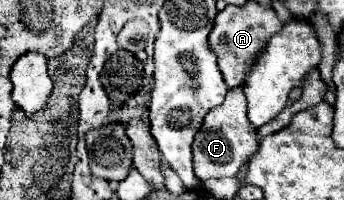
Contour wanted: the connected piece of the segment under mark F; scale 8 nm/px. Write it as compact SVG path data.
M233 88L227 92L223 104L211 108L207 112L201 130L195 134L193 142L193 168L195 176L205 182L209 178L225 178L235 176L239 168L257 152L259 140L257 130L247 118L247 100L241 88Z

